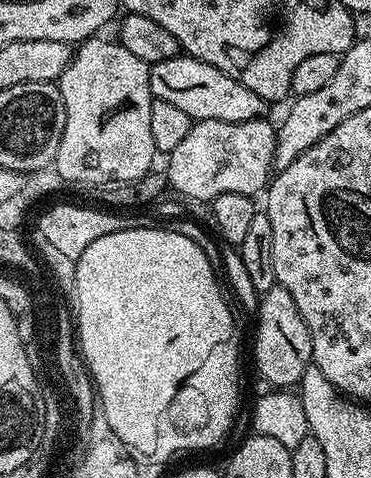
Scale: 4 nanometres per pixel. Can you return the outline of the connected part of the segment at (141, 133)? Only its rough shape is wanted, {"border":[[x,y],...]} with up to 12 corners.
{"border":[[99,35],[56,84],[71,183],[152,166],[150,66]]}

